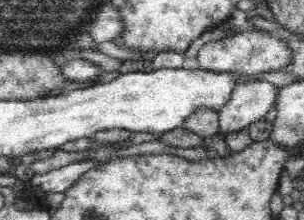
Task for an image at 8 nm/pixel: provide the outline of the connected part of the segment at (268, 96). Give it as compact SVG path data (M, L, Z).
M266 81L239 83L231 99L219 112L220 131L224 135L248 127L250 123L264 118L275 106L278 88Z

